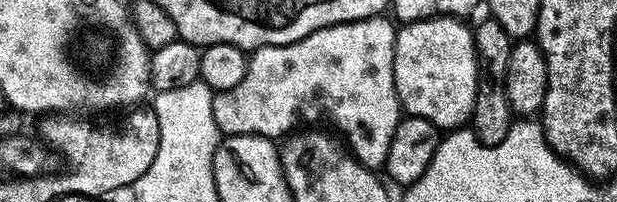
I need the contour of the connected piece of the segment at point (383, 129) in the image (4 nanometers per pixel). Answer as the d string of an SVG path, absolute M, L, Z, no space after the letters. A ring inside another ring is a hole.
M376 16L321 28L293 44L260 46L248 57L247 71L245 76L241 76L241 82L214 95L213 118L220 135L259 134L263 138L279 140L279 137L282 139L290 135L296 129L295 122L302 118L315 122L322 114L327 114L328 120L344 134L342 137L356 160L366 170L382 171L387 165L389 144L393 140L393 132L397 132L401 117L393 80L396 29L396 23L390 17Z

